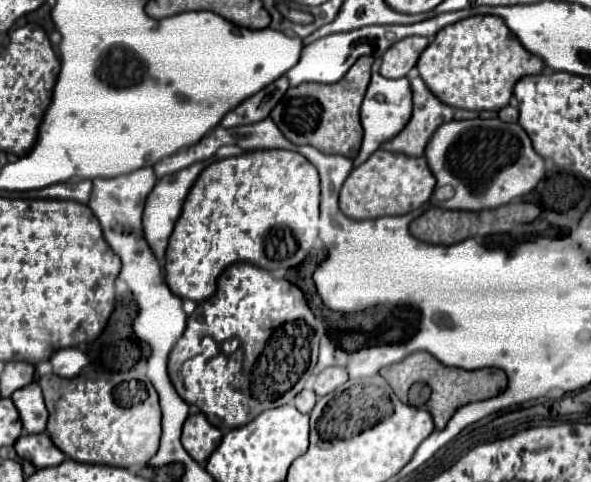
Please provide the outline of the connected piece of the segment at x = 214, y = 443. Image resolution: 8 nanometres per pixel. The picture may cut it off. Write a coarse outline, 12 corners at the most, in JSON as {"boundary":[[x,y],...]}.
{"boundary":[[203,413],[189,415],[181,443],[197,463],[219,447],[221,431]]}

